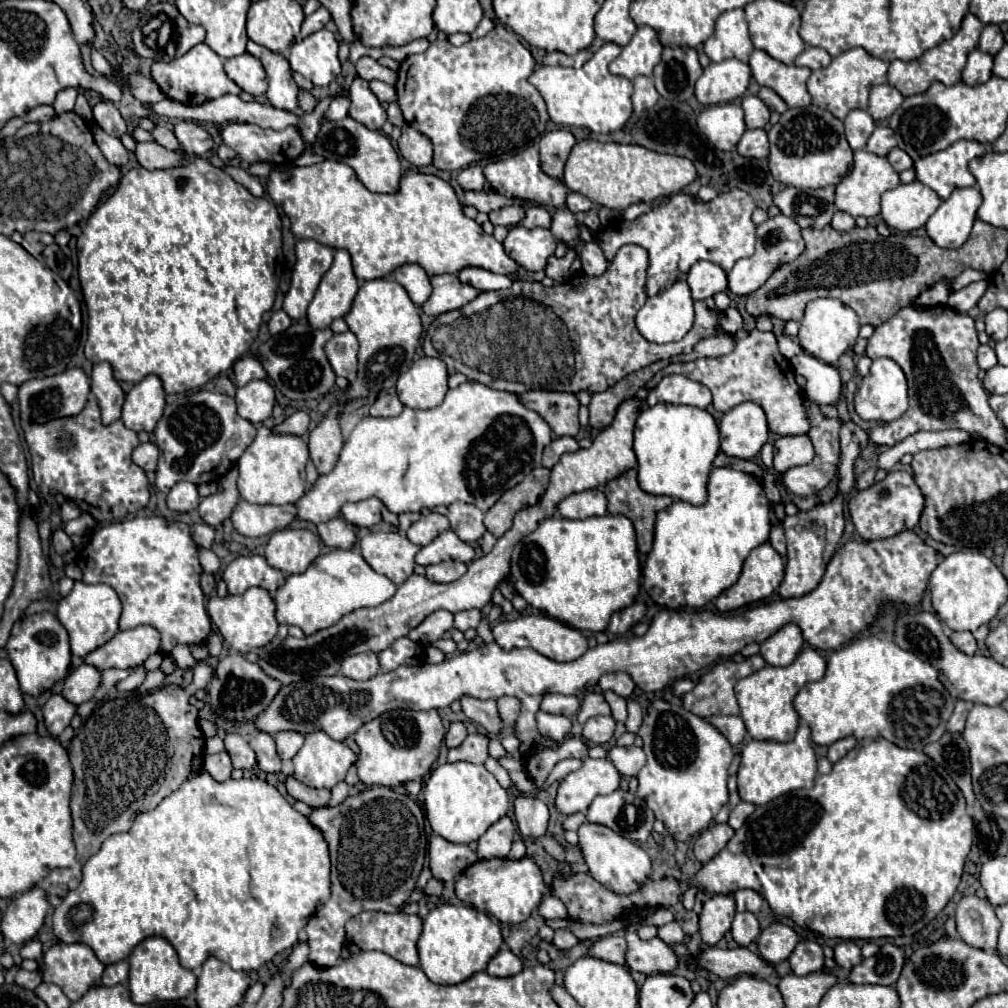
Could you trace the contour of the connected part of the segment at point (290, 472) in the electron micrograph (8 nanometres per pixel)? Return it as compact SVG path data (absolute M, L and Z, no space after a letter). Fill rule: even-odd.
M259 426L257 438L243 452L243 456L239 458L239 464L237 464L239 466L237 488L239 488L241 498L245 502L249 502L249 504L291 504L291 502L297 502L307 492L307 472L305 472L307 462L309 462L307 444L299 436L293 436L293 434L271 434L269 428Z

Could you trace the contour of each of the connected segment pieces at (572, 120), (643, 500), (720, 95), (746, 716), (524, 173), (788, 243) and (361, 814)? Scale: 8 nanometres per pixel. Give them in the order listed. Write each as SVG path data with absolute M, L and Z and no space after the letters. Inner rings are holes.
M605 42L579 70L561 66L541 66L531 76L529 82L541 92L549 118L559 126L581 126L593 132L613 132L625 126L633 108L631 92L633 84L627 78L613 76L609 72L609 62L615 60L621 46L615 42Z
M627 470L621 478L611 480L605 486L605 496L609 500L609 514L623 514L633 522L639 552L645 556L653 546L657 512L667 508L673 500L669 496L653 496L643 492L637 482L637 470Z
M741 60L711 62L695 84L695 96L701 104L725 104L745 96L751 82L751 68Z
M805 648L799 652L793 664L785 668L777 666L763 666L759 672L741 678L735 684L735 696L741 708L741 718L745 720L745 726L749 734L755 740L777 740L777 742L791 742L795 738L797 726L799 726L799 714L793 706L793 698L797 696L799 688L803 688L809 682L817 682L825 676L827 662L825 658L813 650Z
M529 146L521 154L515 154L511 158L507 158L507 160L499 160L499 162L487 164L485 166L485 178L487 178L487 186L491 190L499 192L499 194L517 196L517 198L523 198L523 200L529 200L529 202L541 202L541 204L547 204L547 206L551 206L555 210L565 208L567 186L561 180L555 180L555 178L547 176L541 170L539 150L533 148L533 146Z
M779 214L775 218L769 218L767 222L763 222L763 224L757 226L755 254L751 258L741 258L741 262L737 262L733 266L733 270L727 274L729 290L733 294L737 294L737 296L749 296L749 294L753 294L755 290L759 290L769 280L769 276L777 268L793 262L803 250L805 250L805 242L801 238L801 228L791 218L785 218L783 214Z
M373 786L365 790L363 796L349 796L345 802L337 806L319 806L313 808L309 814L309 822L317 826L331 852L331 898L327 904L315 912L309 922L307 922L307 942L309 942L309 962L313 962L317 968L325 966L335 966L341 948L345 942L345 922L363 910L381 910L381 912L399 912L403 904L409 900L417 876L423 868L425 862L425 850L427 850L427 836L425 836L425 814L419 808L417 802L413 802L409 796L399 794L391 788L385 786ZM343 824L349 824L349 846L341 846L341 830L345 828Z

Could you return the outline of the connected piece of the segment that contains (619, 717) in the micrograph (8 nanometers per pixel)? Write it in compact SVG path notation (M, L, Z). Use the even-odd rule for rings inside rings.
M611 690L603 692L603 696L605 696L607 704L611 706L611 712L613 712L613 718L615 718L617 722L625 724L625 720L627 720L627 706L625 706L625 698L617 696L617 694L615 694L615 692L611 692Z

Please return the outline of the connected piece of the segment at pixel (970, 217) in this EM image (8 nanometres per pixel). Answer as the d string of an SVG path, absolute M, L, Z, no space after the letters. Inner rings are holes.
M975 186L957 188L927 220L925 230L929 238L941 248L963 246L971 234L981 202L981 192Z

